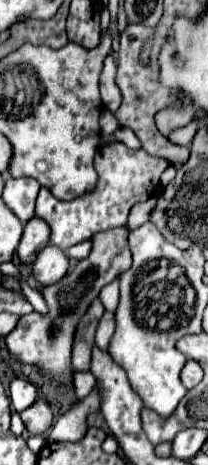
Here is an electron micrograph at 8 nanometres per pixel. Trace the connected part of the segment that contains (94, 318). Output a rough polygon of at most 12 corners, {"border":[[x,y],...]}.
{"border":[[96,298],[78,324],[72,370],[90,370],[104,306]]}

